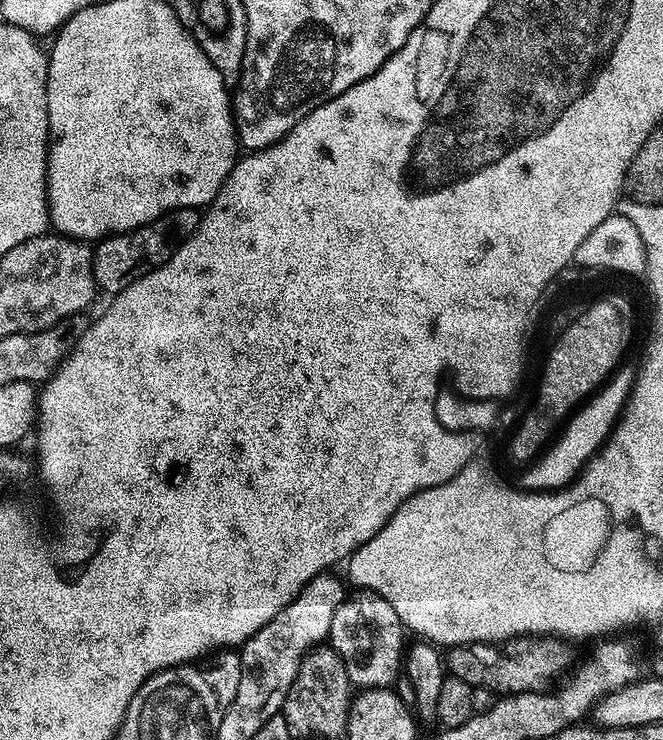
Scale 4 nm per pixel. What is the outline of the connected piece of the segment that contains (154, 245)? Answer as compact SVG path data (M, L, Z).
M179 208L129 232L118 232L115 236L104 237L95 245L92 254L97 289L101 293L118 293L138 278L150 274L158 266L165 264L176 253L176 248L195 234L200 224L200 217L201 213L197 209Z

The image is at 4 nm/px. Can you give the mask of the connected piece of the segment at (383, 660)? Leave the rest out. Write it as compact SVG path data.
M356 594L353 598L345 599L343 604L338 606L338 610L334 610L334 618L330 622L330 630L328 631L327 643L333 648L333 650L338 654L338 658L342 658L342 666L346 666L346 674L350 678L350 682L357 689L365 690L370 688L392 688L396 683L397 676L401 675L402 672L402 657L406 651L406 629L403 622L398 618L398 614L394 614L394 606L390 606L390 602L386 602L386 598L375 594Z

